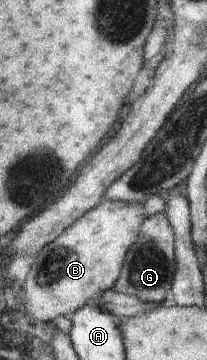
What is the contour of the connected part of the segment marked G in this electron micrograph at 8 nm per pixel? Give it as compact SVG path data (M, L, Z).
M164 213L147 216L139 226L139 233L134 244L126 251L119 277L116 279L112 288L116 292L131 294L149 303L161 304L164 296L170 292L175 273L175 256L175 236L167 216Z

